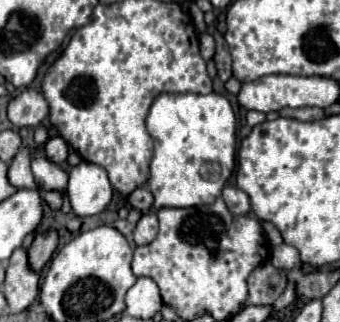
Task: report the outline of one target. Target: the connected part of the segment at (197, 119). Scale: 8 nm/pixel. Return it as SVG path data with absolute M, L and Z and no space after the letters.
M162 93L150 107L146 117L146 127L154 139L154 159L150 163L148 187L154 193L154 209L162 207L194 207L208 205L222 193L228 177L234 171L236 163L236 117L230 101L224 95L168 95Z

